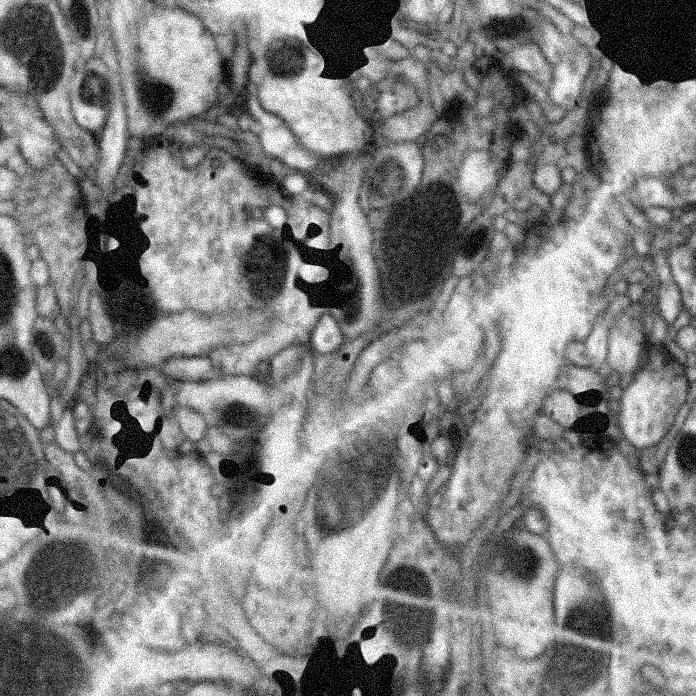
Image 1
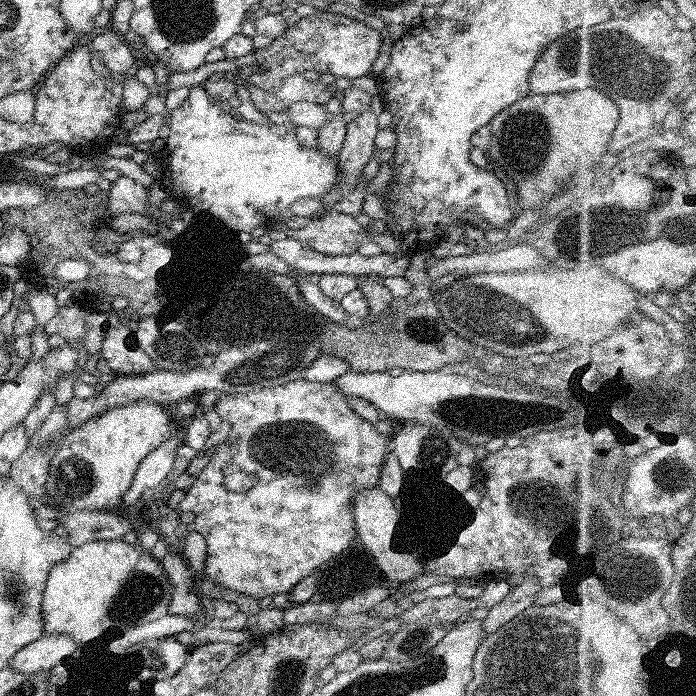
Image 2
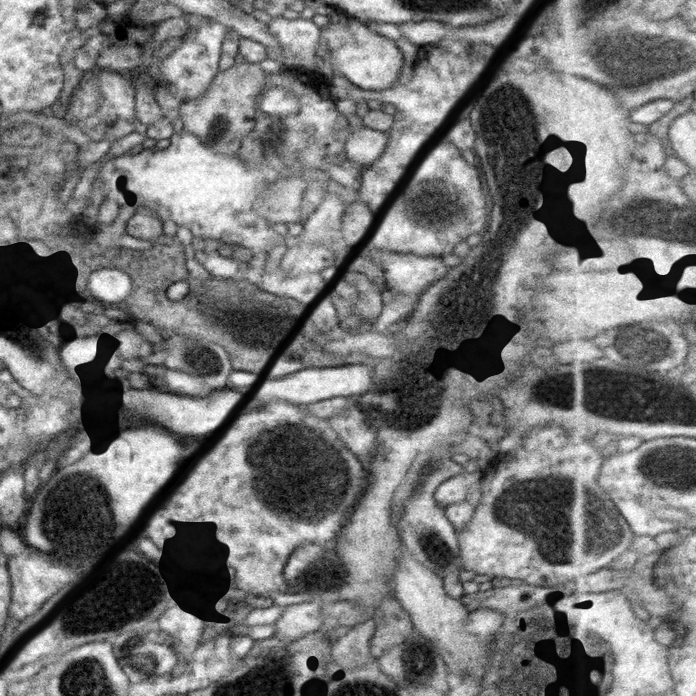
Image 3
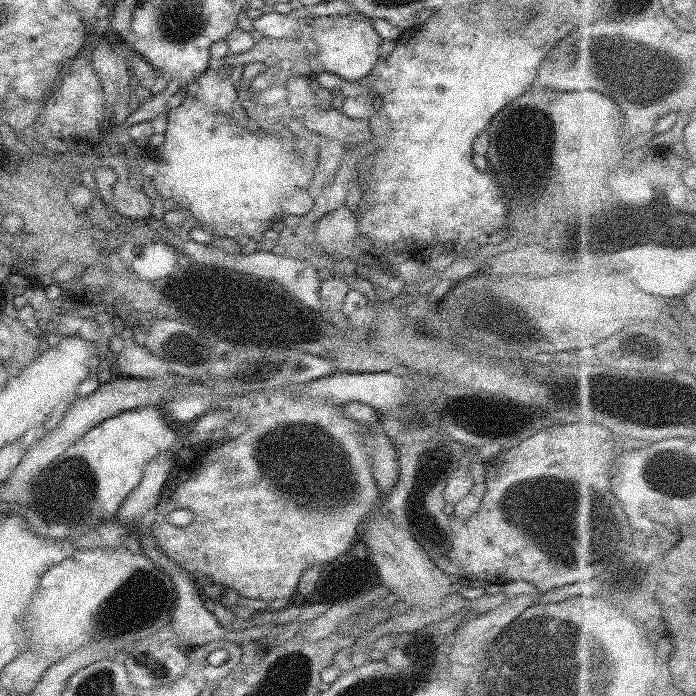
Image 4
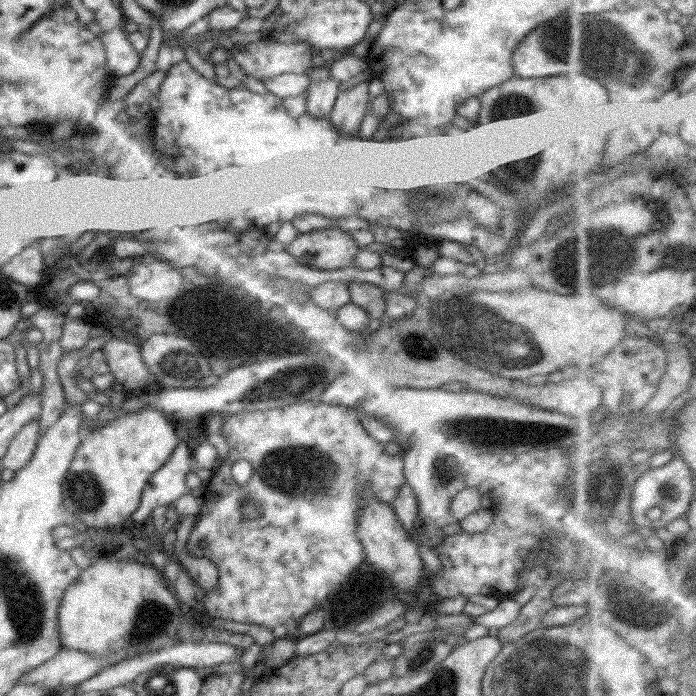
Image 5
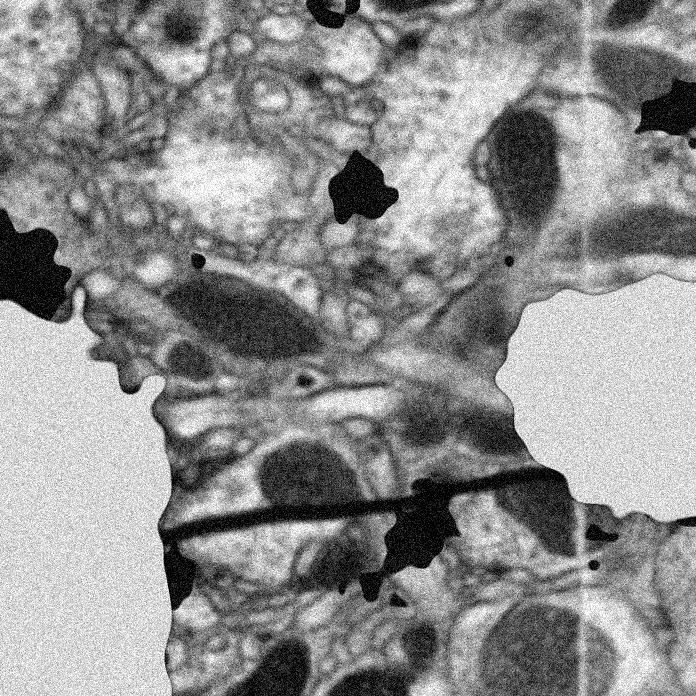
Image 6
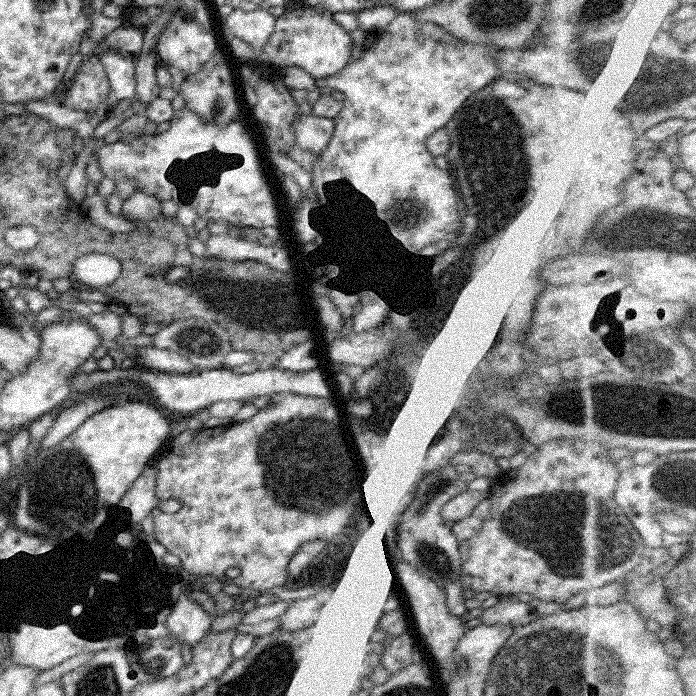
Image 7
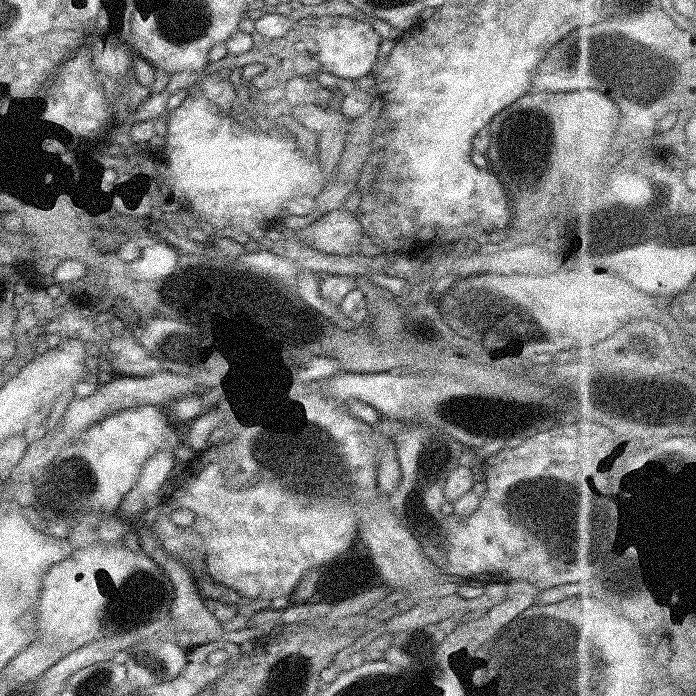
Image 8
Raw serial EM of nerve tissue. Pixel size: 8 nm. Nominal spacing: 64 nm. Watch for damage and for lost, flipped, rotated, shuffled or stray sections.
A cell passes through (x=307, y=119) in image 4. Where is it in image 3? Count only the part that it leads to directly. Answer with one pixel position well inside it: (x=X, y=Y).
(x=365, y=147)

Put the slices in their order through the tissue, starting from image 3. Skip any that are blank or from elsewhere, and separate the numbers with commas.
3, 7, 6, 4, 8, 2, 5, 1

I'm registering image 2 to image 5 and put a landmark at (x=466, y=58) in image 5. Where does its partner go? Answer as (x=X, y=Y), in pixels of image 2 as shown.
(x=477, y=82)

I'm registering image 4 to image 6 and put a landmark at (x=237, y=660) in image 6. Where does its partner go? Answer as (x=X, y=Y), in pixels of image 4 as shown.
(x=240, y=673)

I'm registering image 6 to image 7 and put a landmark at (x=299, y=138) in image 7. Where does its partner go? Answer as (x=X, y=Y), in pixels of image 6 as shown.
(x=336, y=141)

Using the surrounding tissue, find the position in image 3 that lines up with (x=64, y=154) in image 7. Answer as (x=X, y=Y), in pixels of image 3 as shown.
(x=68, y=168)

